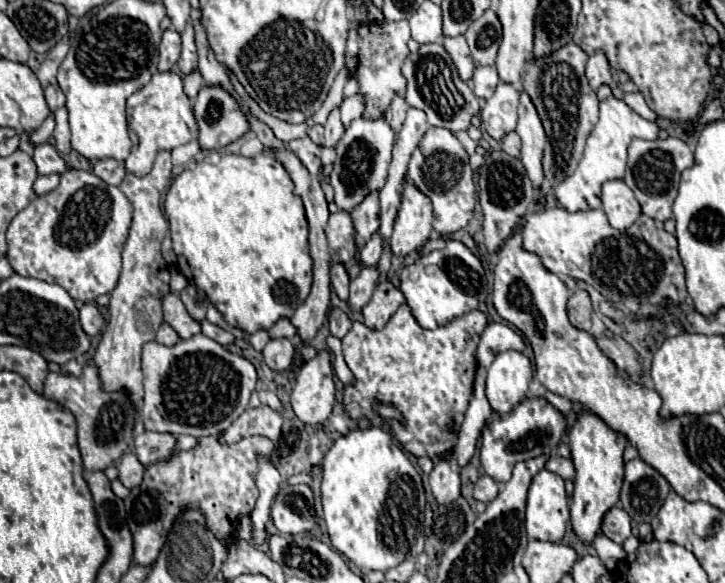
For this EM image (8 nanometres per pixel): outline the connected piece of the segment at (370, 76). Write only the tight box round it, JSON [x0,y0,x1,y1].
[346,20,410,118]

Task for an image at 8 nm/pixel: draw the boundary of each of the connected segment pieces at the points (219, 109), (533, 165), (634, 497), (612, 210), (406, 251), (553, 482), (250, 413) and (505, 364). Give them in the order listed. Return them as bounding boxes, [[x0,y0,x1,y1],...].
[[194,86,250,150],[516,90,546,188],[620,458,670,522],[602,180,640,230],[390,182,432,258],[526,468,570,542],[222,404,282,442],[486,350,532,414]]

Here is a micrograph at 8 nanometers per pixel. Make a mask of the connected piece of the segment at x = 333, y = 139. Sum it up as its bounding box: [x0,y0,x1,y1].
[324,108,344,148]

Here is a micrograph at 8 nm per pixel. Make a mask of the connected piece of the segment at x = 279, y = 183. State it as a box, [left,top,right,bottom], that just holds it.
[164,154,312,334]

